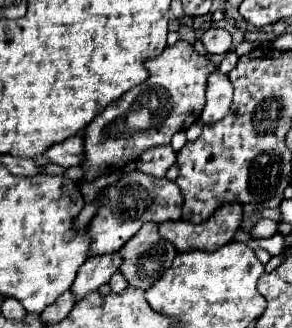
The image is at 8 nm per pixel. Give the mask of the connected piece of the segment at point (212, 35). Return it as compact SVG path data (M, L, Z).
M207 29L203 33L203 45L207 49L207 53L219 53L225 55L229 53L232 45L232 36L225 29Z

